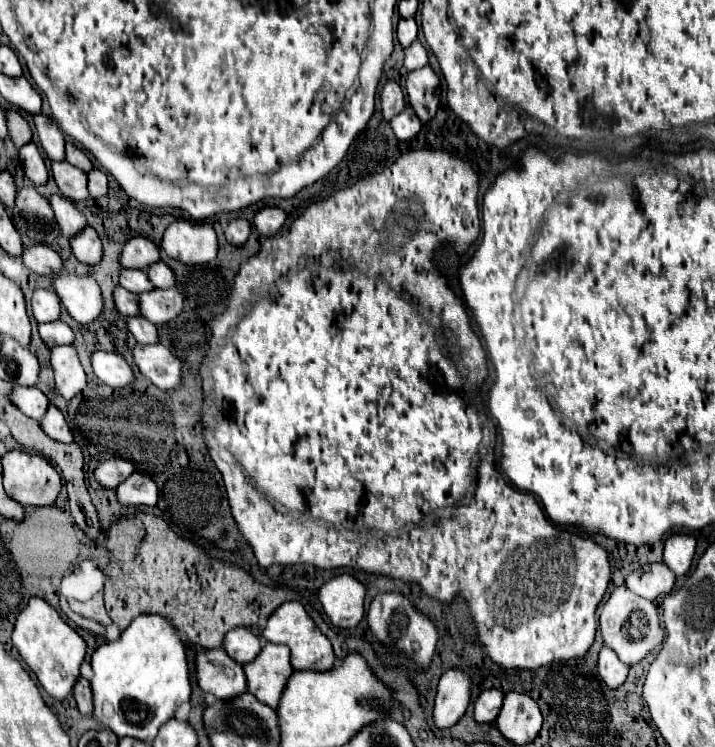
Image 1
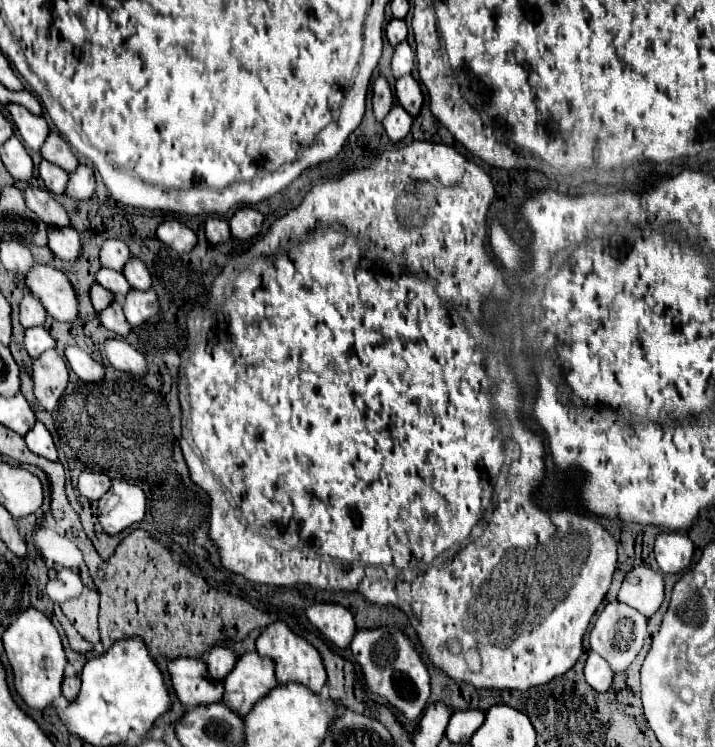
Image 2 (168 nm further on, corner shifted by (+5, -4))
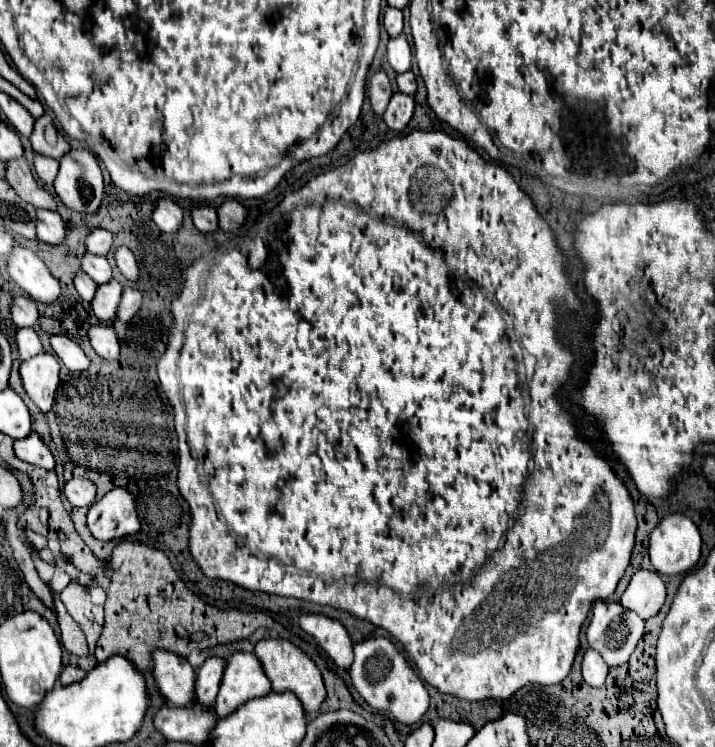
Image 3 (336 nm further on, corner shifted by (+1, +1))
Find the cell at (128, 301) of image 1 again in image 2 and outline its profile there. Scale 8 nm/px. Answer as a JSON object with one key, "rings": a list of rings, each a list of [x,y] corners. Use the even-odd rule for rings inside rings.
{"rings":[[[92,284],[90,286],[90,300],[92,300],[92,306],[96,312],[100,312],[102,308],[106,308],[106,304],[110,304],[110,300],[114,298],[112,292],[108,292],[106,288],[102,288],[100,284]]]}

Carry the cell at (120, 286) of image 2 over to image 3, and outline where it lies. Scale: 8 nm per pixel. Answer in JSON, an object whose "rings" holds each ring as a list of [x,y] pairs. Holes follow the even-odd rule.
{"rings":[[[86,253],[82,259],[82,271],[86,271],[98,285],[112,281],[112,267],[106,257]]]}

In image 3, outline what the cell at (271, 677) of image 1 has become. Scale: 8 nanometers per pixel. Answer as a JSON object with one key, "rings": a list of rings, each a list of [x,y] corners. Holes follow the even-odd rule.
{"rings":[[[234,653],[226,663],[214,711],[218,713],[218,717],[232,715],[232,711],[236,711],[242,703],[264,697],[270,691],[270,681],[266,679],[262,663],[256,659],[256,655]]]}

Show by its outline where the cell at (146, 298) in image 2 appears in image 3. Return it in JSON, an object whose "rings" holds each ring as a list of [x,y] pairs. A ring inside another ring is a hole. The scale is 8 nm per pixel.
{"rings":[[[128,287],[122,293],[122,301],[118,305],[116,319],[122,321],[122,323],[128,323],[140,311],[140,307],[142,307],[142,291],[138,291],[134,287]]]}

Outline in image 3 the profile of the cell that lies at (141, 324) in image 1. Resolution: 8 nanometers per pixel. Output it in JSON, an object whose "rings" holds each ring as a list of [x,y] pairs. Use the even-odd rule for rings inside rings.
{"rings":[[[112,279],[106,285],[100,285],[96,291],[96,297],[92,299],[92,313],[100,321],[106,321],[106,323],[116,319],[116,311],[118,311],[118,303],[122,299],[122,291],[124,291],[124,285],[118,283],[116,279]]]}

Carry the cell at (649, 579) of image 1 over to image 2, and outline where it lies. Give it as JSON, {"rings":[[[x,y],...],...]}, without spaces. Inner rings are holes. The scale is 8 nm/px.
{"rings":[[[644,566],[634,568],[626,574],[622,588],[618,592],[618,600],[636,608],[642,616],[650,618],[658,612],[664,600],[662,574]]]}

